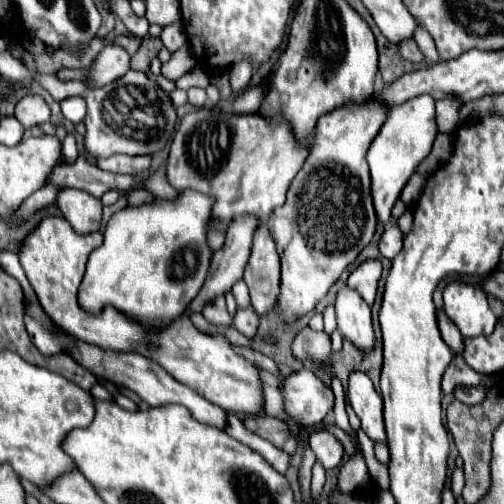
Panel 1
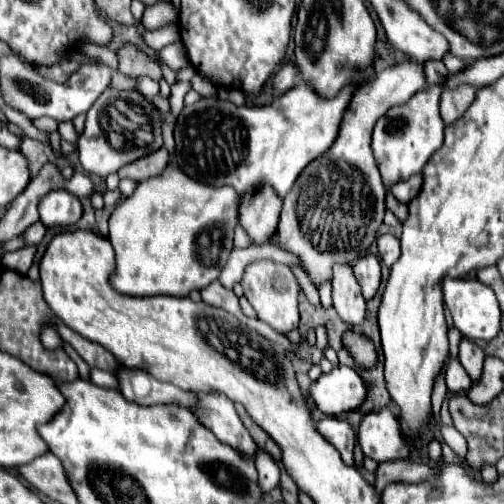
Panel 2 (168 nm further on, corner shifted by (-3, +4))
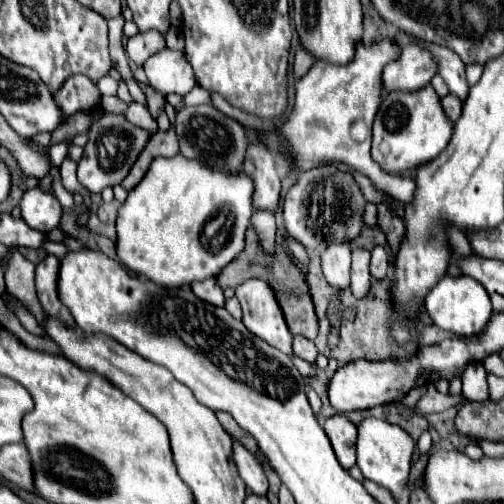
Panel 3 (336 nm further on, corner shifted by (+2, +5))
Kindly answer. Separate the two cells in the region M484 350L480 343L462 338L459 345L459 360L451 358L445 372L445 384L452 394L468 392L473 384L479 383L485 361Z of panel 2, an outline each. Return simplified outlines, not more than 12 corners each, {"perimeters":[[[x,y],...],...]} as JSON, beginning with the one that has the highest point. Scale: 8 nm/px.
{"perimeters":[[[462,338],[459,361],[472,384],[480,382],[485,361],[480,343]],[[451,358],[445,372],[447,390],[468,392],[473,385],[459,360]]]}

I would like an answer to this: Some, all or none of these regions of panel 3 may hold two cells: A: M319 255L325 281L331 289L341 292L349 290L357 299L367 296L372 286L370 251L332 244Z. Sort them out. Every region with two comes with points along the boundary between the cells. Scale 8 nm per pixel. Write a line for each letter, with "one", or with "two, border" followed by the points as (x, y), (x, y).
A: two, border (352, 249), (350, 269), (349, 289)

